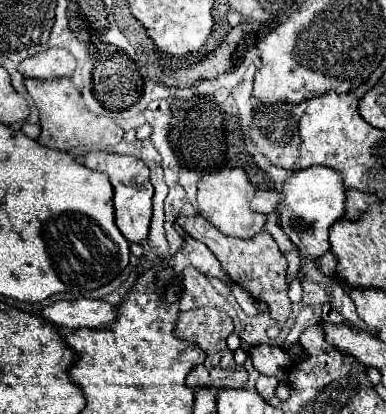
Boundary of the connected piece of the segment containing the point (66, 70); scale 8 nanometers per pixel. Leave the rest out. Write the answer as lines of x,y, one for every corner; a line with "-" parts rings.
46,49
38,55
24,59
18,71
24,77
34,79
54,79
54,77
72,77
76,59
66,49

